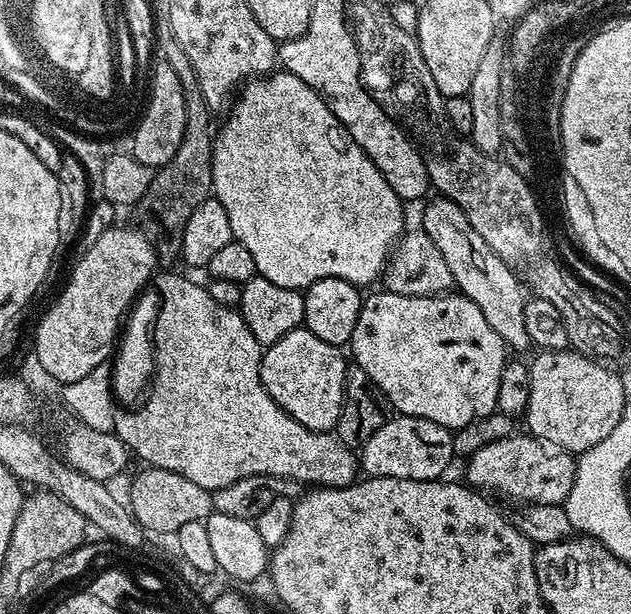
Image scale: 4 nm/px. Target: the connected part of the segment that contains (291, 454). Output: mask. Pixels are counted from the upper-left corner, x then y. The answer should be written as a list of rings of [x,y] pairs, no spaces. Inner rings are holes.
[[[164,270],[164,273],[161,271],[154,280],[154,288],[160,292],[162,302],[161,312],[158,314],[156,326],[153,330],[155,373],[151,379],[150,387],[139,406],[133,407],[131,410],[117,411],[116,414],[114,431],[117,438],[128,448],[129,453],[135,459],[137,456],[138,459],[145,460],[143,462],[145,465],[162,470],[172,470],[175,474],[184,475],[192,482],[197,483],[198,486],[209,490],[230,486],[247,476],[281,476],[287,480],[297,480],[302,486],[319,486],[322,488],[344,488],[348,484],[356,483],[358,479],[358,456],[353,449],[345,446],[332,432],[315,432],[306,426],[302,426],[302,422],[290,418],[290,414],[286,414],[276,405],[274,398],[270,398],[270,394],[260,377],[262,346],[256,341],[254,334],[250,334],[250,326],[246,326],[246,322],[240,316],[239,311],[214,302],[214,298],[210,298],[208,289],[203,283],[195,284],[194,281],[187,280],[186,277],[179,276],[178,273],[172,271],[176,270]]]

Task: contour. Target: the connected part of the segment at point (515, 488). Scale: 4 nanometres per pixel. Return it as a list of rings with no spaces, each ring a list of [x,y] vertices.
[[[513,434],[498,442],[490,442],[490,446],[482,446],[482,450],[467,457],[467,483],[477,490],[497,492],[508,500],[520,500],[516,502],[521,505],[563,504],[576,477],[573,453],[554,450],[551,444],[531,434],[523,435]]]

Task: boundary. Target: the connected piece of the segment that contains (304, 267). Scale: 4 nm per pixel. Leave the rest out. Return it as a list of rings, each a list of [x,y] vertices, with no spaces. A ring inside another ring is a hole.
[[[276,70],[267,78],[253,78],[243,85],[238,99],[231,105],[230,113],[232,117],[224,124],[224,129],[217,131],[212,145],[212,190],[214,198],[222,202],[222,210],[226,210],[226,218],[230,218],[230,230],[232,239],[237,244],[246,246],[250,254],[254,257],[254,266],[257,273],[265,276],[270,282],[275,282],[278,286],[287,288],[305,289],[309,288],[314,282],[322,278],[337,276],[346,282],[357,286],[372,284],[381,279],[388,261],[392,254],[392,249],[396,247],[397,240],[404,235],[406,225],[404,225],[405,205],[390,190],[386,178],[370,162],[370,158],[350,138],[350,134],[338,122],[338,118],[326,106],[326,102],[302,78],[283,70]]]

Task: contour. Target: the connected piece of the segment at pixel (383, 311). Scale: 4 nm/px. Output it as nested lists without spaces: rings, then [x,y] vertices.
[[[379,291],[363,297],[350,349],[351,359],[370,374],[381,397],[391,407],[393,404],[399,415],[426,418],[449,430],[466,426],[496,411],[498,378],[502,378],[506,363],[506,346],[502,338],[490,330],[490,322],[486,322],[482,310],[478,310],[470,298],[459,294],[407,296]]]

